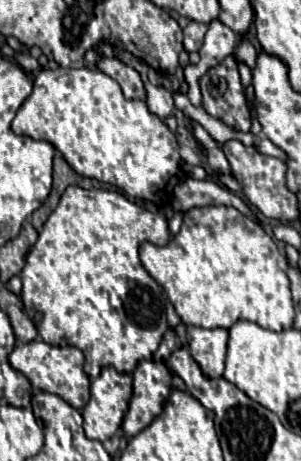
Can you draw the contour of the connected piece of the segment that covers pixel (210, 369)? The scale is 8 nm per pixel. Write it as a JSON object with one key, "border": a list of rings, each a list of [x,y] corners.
{"border":[[[186,327],[186,329],[188,329],[190,355],[200,365],[204,377],[208,377],[208,379],[222,377],[224,359],[226,359],[228,331],[226,329],[204,331],[200,327]]]}

